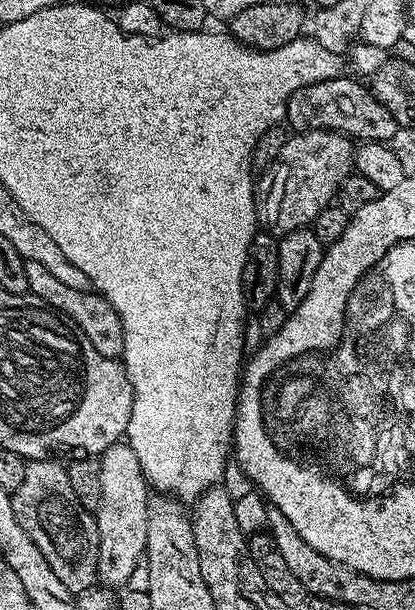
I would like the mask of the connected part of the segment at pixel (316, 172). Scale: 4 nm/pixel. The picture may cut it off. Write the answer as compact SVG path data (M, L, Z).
M297 131L286 138L279 157L267 172L269 179L260 180L259 202L257 204L257 217L260 226L266 232L280 237L291 233L300 227L309 227L323 213L325 207L334 202L335 196L341 190L341 182L347 176L354 174L353 165L354 144L348 135L340 135L337 131Z

